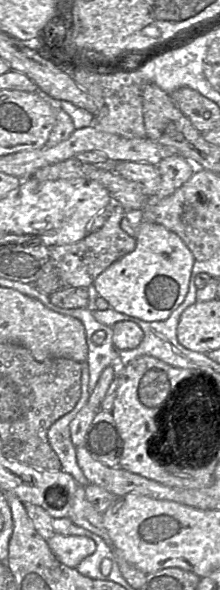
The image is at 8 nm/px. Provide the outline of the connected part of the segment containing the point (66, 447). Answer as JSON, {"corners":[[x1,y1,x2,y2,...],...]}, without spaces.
{"corners":[[86,361,81,365,81,396,74,408,56,420,48,430,47,438,50,446,61,463,61,470,71,475,76,482,86,487,89,481,84,476,76,461,76,447,71,442,69,425,78,412,86,405,89,398,89,370]]}

